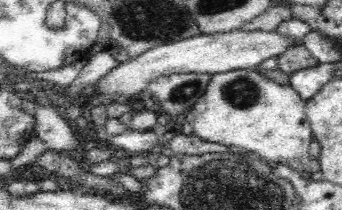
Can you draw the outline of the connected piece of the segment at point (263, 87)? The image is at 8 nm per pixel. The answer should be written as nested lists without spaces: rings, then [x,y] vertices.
[[[254,68],[213,74],[206,93],[182,116],[179,123],[184,135],[198,137],[204,141],[228,147],[240,147],[240,149],[246,149],[248,153],[260,157],[267,163],[274,161],[274,163],[289,165],[298,173],[310,172],[313,174],[318,172],[320,168],[318,158],[313,159],[308,154],[312,128],[306,117],[306,102],[291,84],[278,84],[259,74]]]

